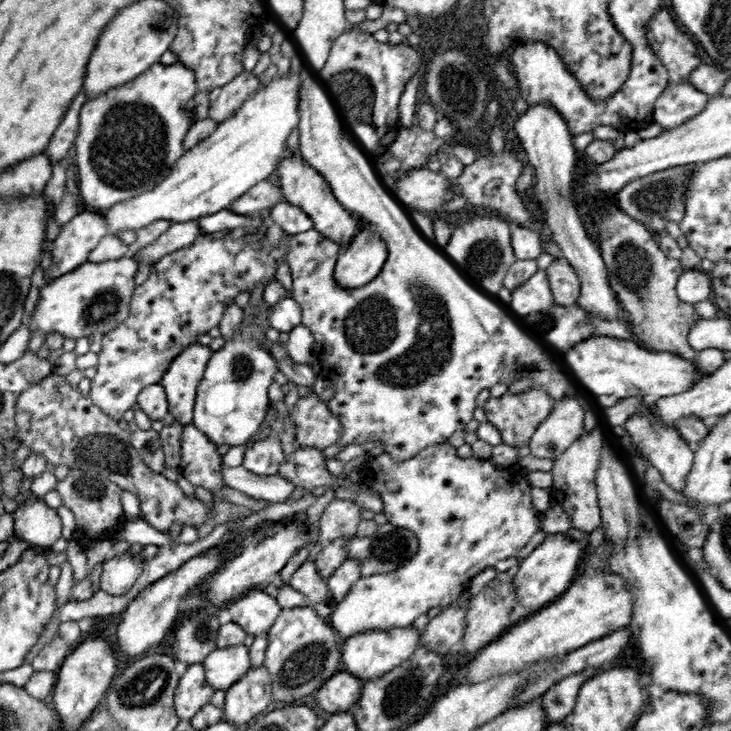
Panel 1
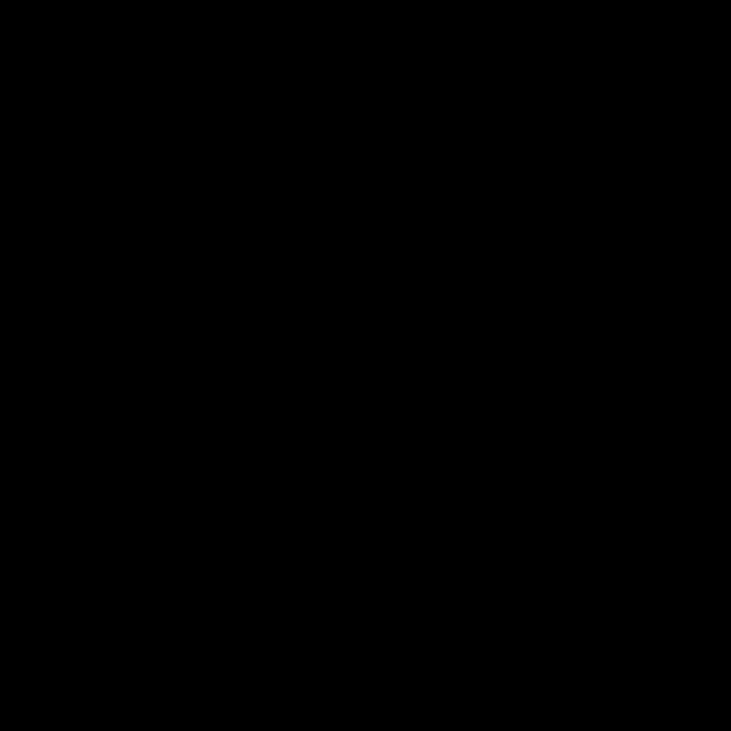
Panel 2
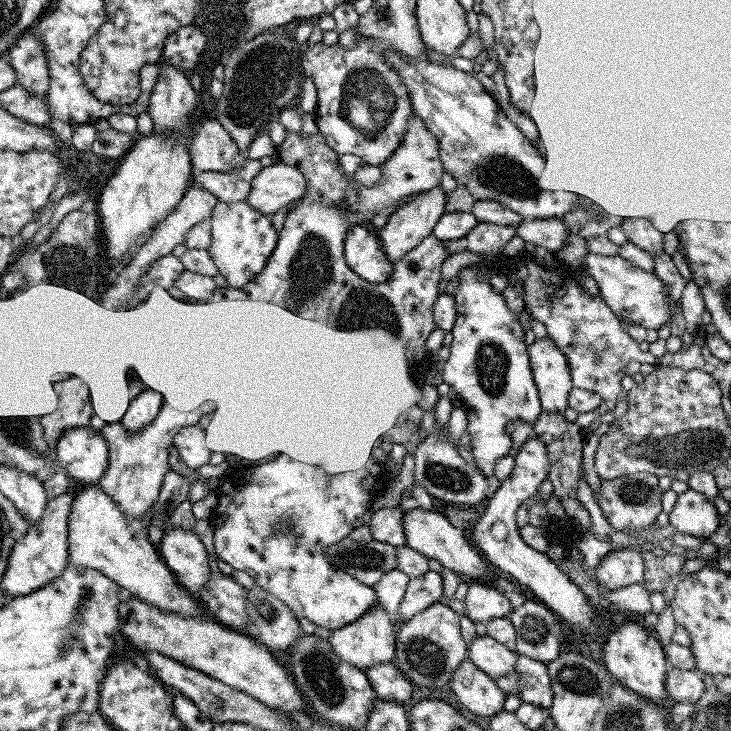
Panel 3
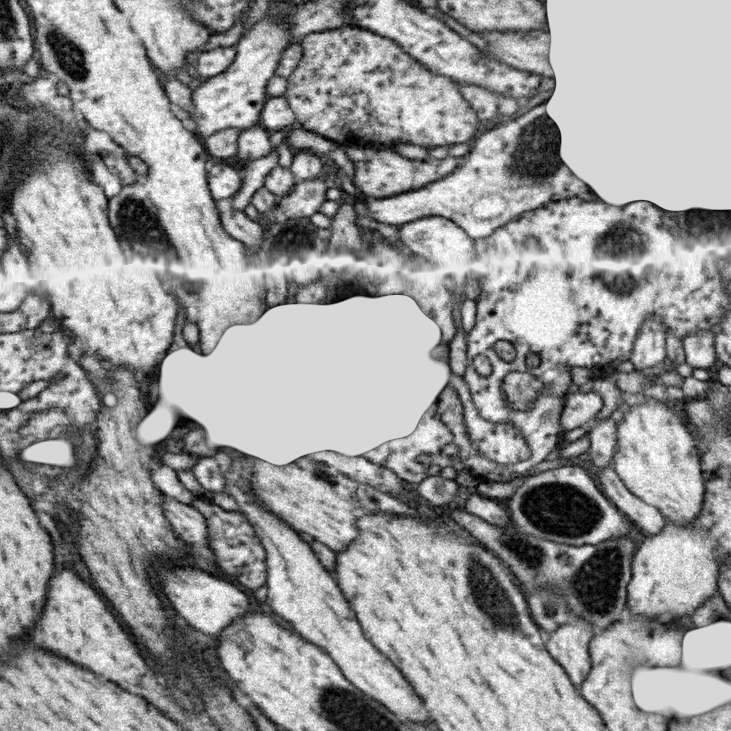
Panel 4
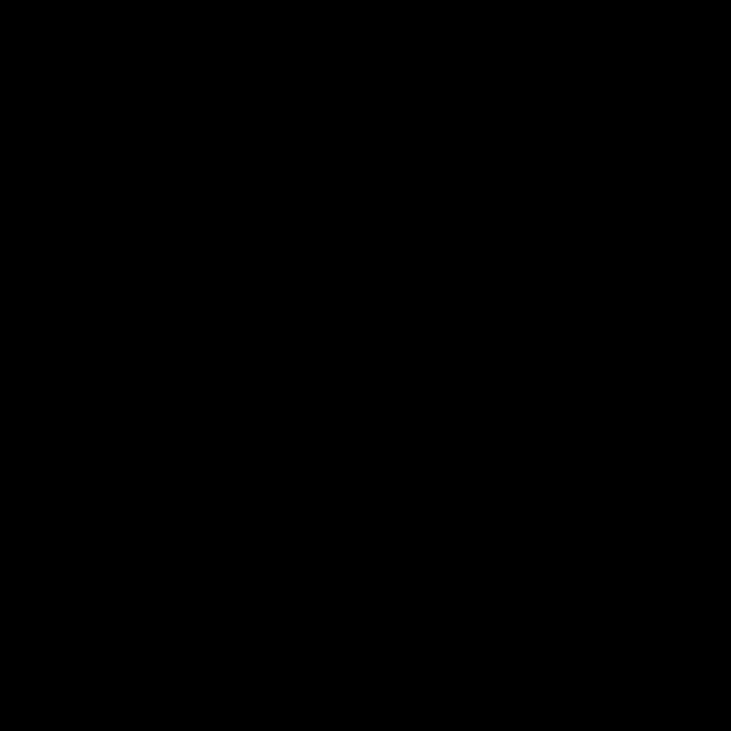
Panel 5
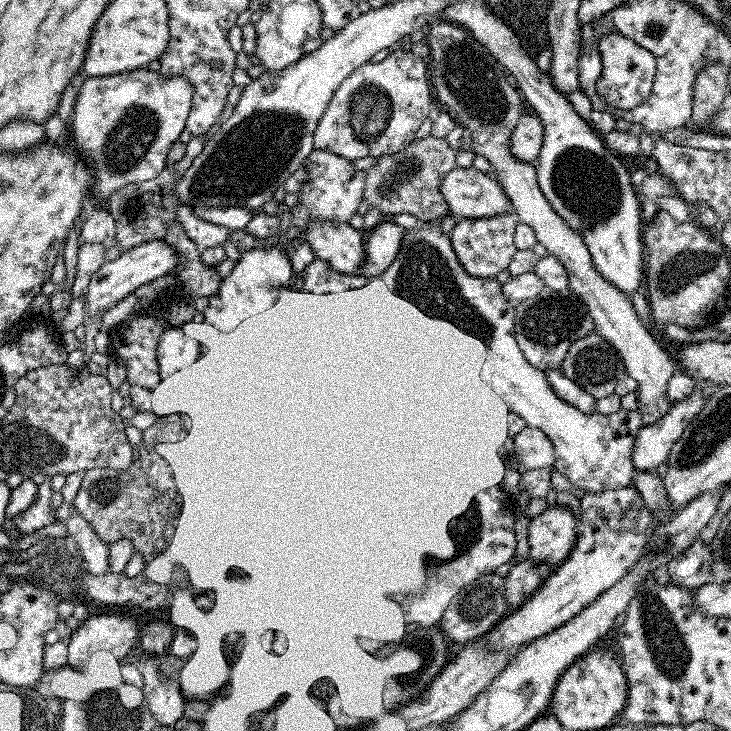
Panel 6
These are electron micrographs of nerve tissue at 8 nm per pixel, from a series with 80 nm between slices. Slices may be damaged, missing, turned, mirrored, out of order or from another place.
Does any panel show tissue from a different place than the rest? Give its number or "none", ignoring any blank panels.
4

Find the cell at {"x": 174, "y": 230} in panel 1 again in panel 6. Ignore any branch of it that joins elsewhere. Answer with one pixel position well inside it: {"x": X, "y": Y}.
{"x": 207, "y": 235}

